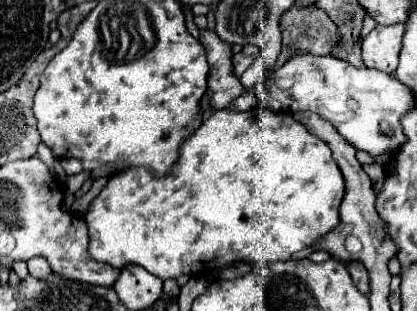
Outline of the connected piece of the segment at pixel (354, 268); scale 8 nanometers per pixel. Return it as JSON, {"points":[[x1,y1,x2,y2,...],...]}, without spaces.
{"points":[[347,262,347,270,351,274,353,284,361,294,369,294,369,274,361,262]]}

